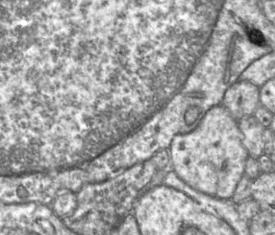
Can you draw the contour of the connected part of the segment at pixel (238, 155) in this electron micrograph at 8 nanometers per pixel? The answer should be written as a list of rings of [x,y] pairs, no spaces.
[[[221,104],[209,109],[193,131],[175,135],[169,151],[172,169],[184,182],[197,191],[221,199],[232,198],[250,157],[242,143],[238,121]]]

